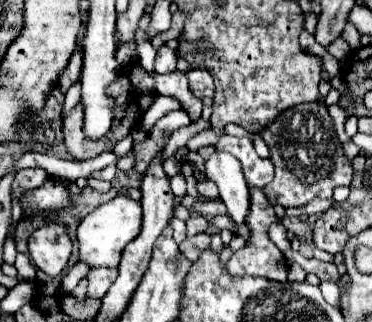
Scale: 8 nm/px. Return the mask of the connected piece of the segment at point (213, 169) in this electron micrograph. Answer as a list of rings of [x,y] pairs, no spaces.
[[[212,154],[206,160],[206,176],[218,184],[220,200],[226,204],[234,222],[242,224],[250,208],[250,192],[240,162],[232,154]]]

